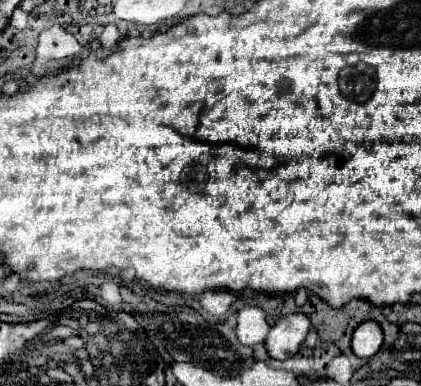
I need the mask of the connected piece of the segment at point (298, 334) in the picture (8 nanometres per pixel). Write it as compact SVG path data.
M296 312L296 314L282 316L272 326L268 340L266 340L266 350L268 350L270 358L276 358L276 360L292 358L304 344L310 328L312 328L312 324L310 324L308 314Z

